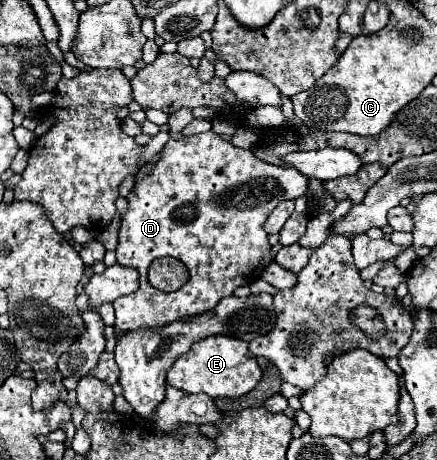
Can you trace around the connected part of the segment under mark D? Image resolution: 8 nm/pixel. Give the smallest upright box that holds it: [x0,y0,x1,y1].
[115,131,309,333]

